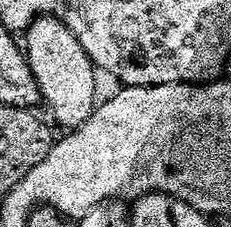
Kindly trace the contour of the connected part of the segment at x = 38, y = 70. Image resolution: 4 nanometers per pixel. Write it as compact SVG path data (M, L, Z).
M36 19L34 25L25 33L25 39L27 64L33 69L33 77L37 81L40 93L43 94L43 103L51 106L50 118L56 124L59 122L61 126L67 127L63 129L83 127L97 106L97 68L89 53L81 49L81 41L73 37L71 30L60 19Z

